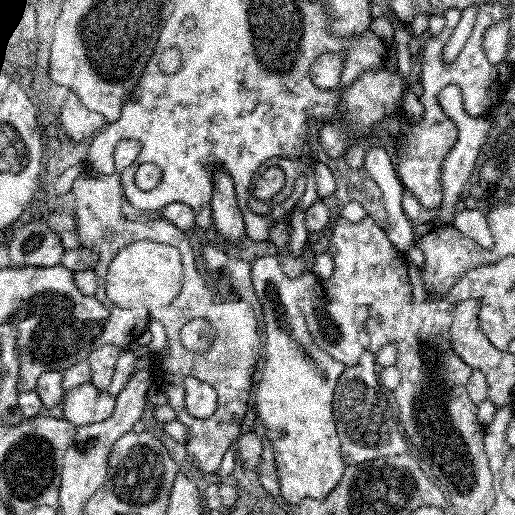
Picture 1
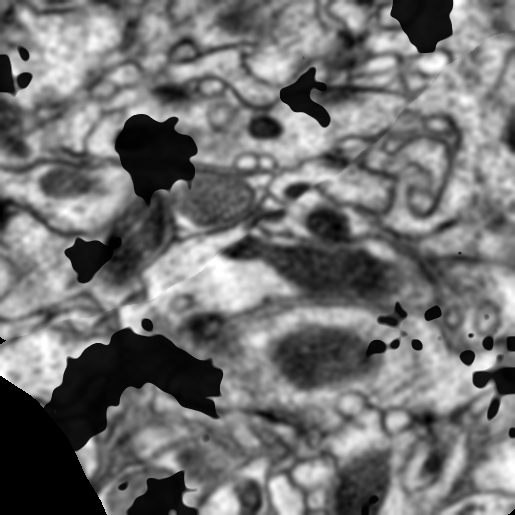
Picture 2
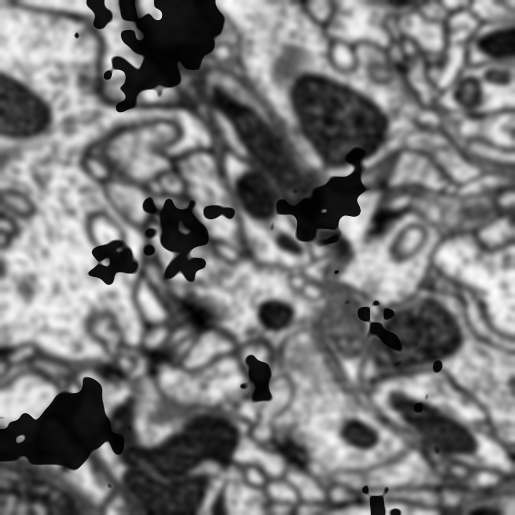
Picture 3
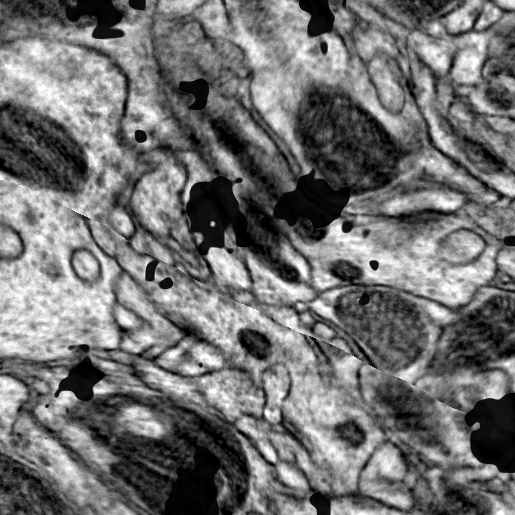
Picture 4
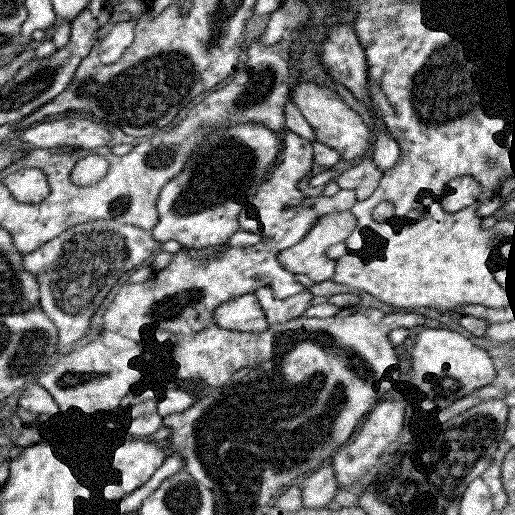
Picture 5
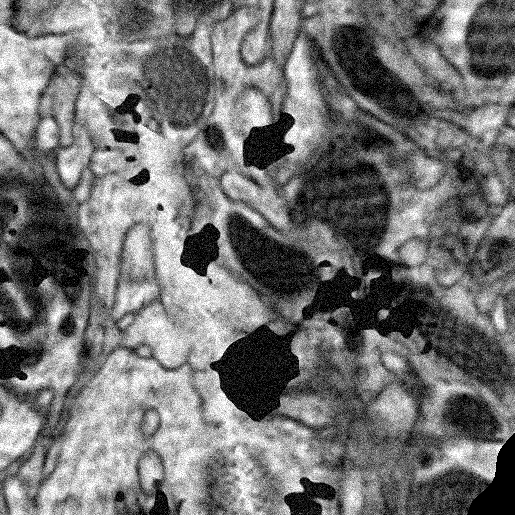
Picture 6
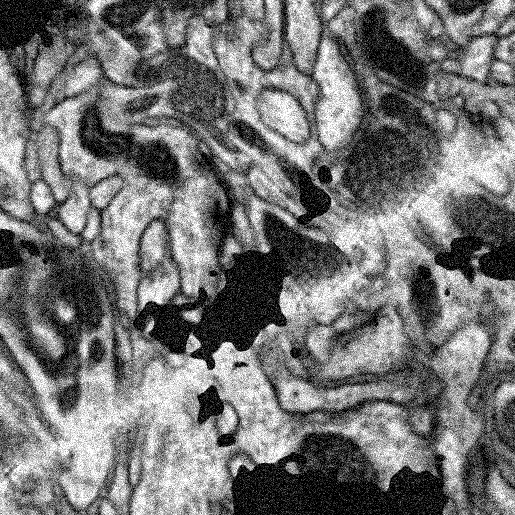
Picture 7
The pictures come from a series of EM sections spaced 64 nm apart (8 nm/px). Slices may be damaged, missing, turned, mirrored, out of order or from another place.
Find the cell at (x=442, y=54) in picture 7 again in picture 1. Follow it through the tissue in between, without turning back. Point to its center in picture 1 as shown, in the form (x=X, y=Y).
(x=176, y=429)

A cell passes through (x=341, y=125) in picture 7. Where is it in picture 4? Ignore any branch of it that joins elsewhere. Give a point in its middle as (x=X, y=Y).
(x=427, y=200)

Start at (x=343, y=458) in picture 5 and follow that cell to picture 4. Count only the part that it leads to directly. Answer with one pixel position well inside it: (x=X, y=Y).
(x=35, y=447)

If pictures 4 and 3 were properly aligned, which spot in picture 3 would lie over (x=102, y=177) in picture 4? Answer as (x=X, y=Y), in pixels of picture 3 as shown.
(x=69, y=131)

